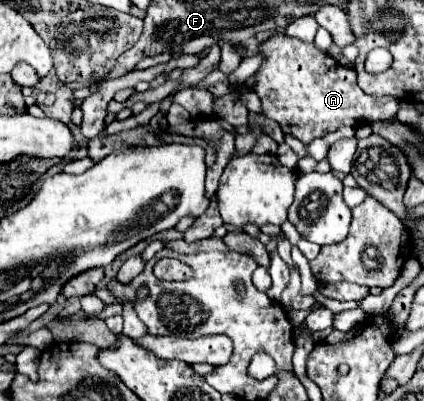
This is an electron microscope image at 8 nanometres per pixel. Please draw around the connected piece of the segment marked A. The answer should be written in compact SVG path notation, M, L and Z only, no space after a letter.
M276 33L262 43L260 53L266 57L256 73L256 95L262 101L262 115L276 121L286 135L310 145L314 139L336 131L340 125L360 125L390 119L398 111L394 97L370 97L356 83L356 71L342 67L336 59L316 49L314 43Z

